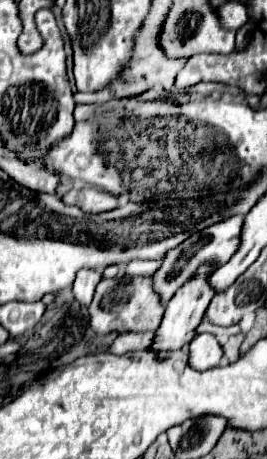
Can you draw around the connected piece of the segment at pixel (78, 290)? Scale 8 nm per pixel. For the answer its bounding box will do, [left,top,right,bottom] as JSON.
[73,271,101,307]

